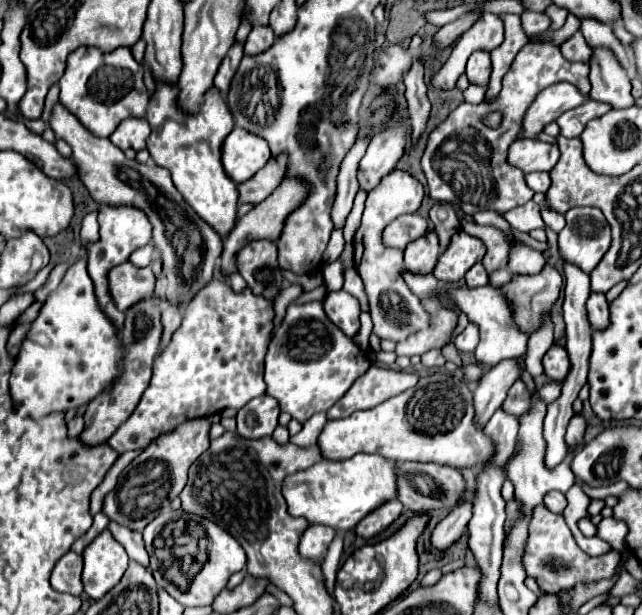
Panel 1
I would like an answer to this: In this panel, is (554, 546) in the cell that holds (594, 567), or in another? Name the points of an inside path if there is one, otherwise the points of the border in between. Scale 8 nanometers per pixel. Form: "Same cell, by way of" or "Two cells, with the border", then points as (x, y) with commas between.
Same cell, by way of (574, 564)

